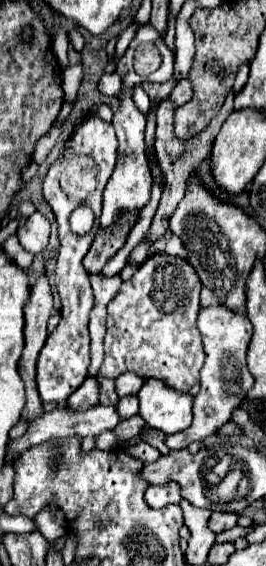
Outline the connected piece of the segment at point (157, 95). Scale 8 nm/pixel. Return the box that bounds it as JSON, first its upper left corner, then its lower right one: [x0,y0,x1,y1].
[142,78,177,107]

